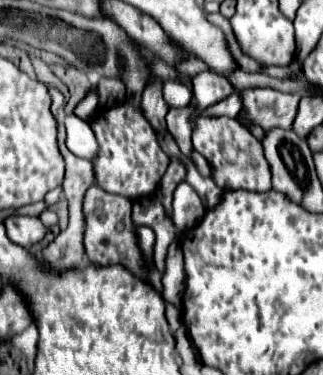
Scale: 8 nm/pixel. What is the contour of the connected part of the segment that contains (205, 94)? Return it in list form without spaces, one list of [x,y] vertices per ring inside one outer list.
[[[199,72],[191,78],[193,84],[193,98],[199,110],[213,106],[215,102],[227,98],[233,92],[233,86],[227,82],[225,76],[215,72]]]

